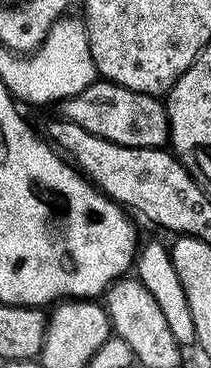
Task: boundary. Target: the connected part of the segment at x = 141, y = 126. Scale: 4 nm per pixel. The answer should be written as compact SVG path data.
M95 80L92 86L80 90L80 94L72 94L72 98L61 101L61 108L61 119L76 122L76 126L88 130L88 134L108 138L108 142L116 142L120 146L160 148L170 138L166 105L157 95L137 92L114 84L111 80Z

